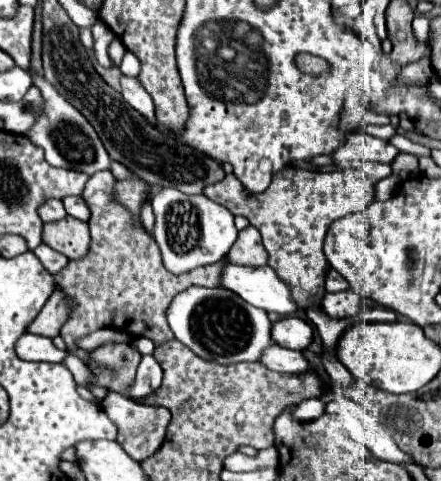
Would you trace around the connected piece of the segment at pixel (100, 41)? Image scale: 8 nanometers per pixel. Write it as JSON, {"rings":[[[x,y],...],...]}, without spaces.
{"rings":[[[100,21],[98,25],[94,25],[94,27],[92,27],[92,35],[94,35],[94,53],[96,53],[98,63],[100,63],[102,67],[110,67],[110,65],[112,65],[112,61],[110,61],[110,57],[108,57],[106,49],[108,49],[110,41],[114,39],[112,29],[108,29],[108,27]]]}

